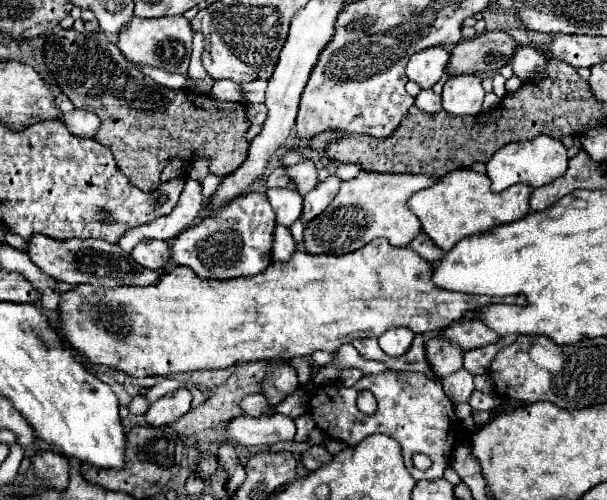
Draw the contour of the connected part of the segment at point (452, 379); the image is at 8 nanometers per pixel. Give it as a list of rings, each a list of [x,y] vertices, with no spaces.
[[[458,370],[456,374],[450,374],[448,378],[442,378],[442,386],[444,386],[444,394],[454,402],[468,402],[470,394],[474,392],[474,382],[472,382],[472,374],[468,370]]]

